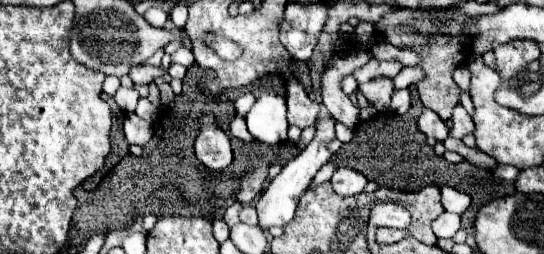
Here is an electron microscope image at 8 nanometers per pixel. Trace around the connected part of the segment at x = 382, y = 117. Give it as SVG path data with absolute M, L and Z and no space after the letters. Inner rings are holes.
M412 96L412 106L406 114L396 112L378 112L372 120L362 120L356 124L356 134L352 142L342 144L342 148L330 158L336 168L352 168L362 172L368 180L374 180L378 186L396 188L396 190L420 190L424 186L452 186L460 192L472 196L470 216L474 220L480 206L488 204L490 200L504 196L510 192L512 184L504 184L504 180L496 180L490 170L482 170L472 166L468 160L462 164L448 164L444 158L438 158L430 146L426 146L426 136L418 130L418 116L422 114L424 106L416 96Z

